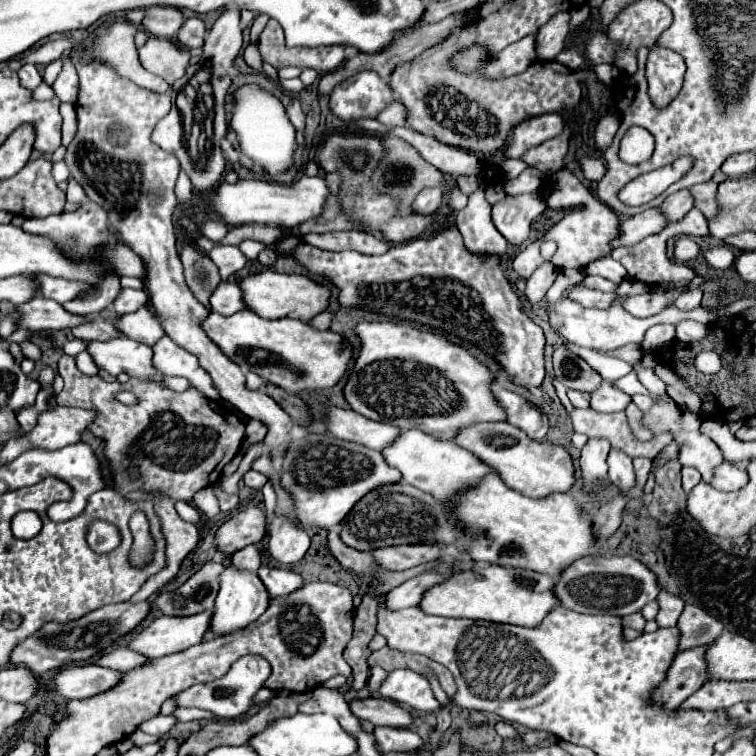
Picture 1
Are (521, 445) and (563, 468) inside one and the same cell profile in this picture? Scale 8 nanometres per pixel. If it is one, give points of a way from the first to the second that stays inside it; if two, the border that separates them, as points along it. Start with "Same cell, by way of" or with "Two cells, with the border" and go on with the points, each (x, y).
Same cell, by way of (537, 461)

